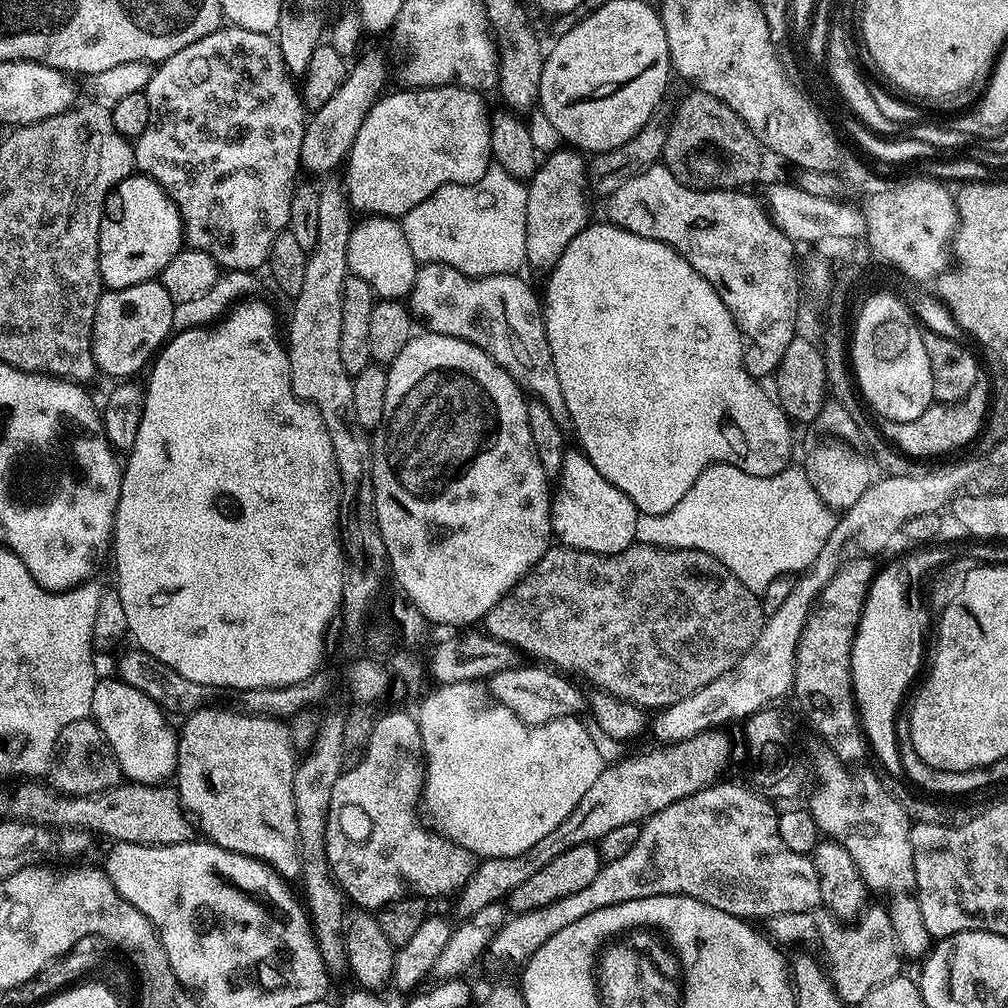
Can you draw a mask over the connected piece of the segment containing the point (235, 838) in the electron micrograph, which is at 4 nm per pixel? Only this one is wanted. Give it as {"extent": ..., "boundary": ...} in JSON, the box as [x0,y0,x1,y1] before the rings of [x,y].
{"extent":[174,706,302,881],"boundary":[[[205,706],[187,717],[188,720],[181,728],[178,728],[176,741],[176,771],[174,773],[174,792],[178,797],[178,804],[185,808],[196,819],[198,827],[204,831],[203,839],[210,844],[217,844],[222,850],[230,850],[234,854],[252,856],[255,860],[272,868],[277,875],[285,881],[299,877],[302,872],[302,857],[300,855],[300,839],[298,838],[298,822],[294,814],[294,770],[298,763],[298,750],[292,745],[291,727],[283,719],[274,716],[260,716],[243,710],[231,712],[228,708],[216,708],[217,706]]]}

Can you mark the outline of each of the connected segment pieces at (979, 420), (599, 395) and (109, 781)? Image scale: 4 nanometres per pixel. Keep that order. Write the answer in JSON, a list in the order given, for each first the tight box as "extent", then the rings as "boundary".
[{"extent":[883,378,990,458],"boundary":[[[979,378],[970,387],[970,392],[958,401],[949,404],[933,402],[929,408],[922,410],[918,418],[910,422],[884,420],[883,439],[895,446],[909,458],[920,456],[944,456],[955,448],[964,448],[985,427],[986,417],[990,411],[990,384],[987,379]]]},{"extent":[542,222,793,516],"boundary":[[[611,222],[604,224],[589,223],[587,228],[575,236],[566,246],[566,250],[556,265],[547,273],[548,285],[542,292],[542,311],[544,313],[544,333],[550,346],[550,358],[554,358],[554,374],[558,374],[558,386],[562,386],[562,398],[566,398],[566,410],[570,410],[571,431],[576,432],[579,451],[588,461],[630,502],[634,502],[637,513],[645,516],[666,514],[682,502],[682,494],[698,482],[698,474],[712,464],[729,464],[738,466],[738,470],[746,470],[746,474],[755,476],[773,476],[789,467],[792,456],[793,425],[784,409],[771,395],[764,393],[764,388],[757,377],[751,376],[744,365],[745,339],[740,335],[740,327],[734,322],[730,310],[718,298],[714,286],[686,262],[670,246],[657,240],[642,238],[638,234],[630,234],[625,228],[617,228]]]},{"extent":[50,718,121,796],"boundary":[[[89,718],[70,722],[70,726],[58,734],[50,773],[51,787],[57,792],[63,792],[65,796],[98,796],[116,787],[121,780],[120,762],[95,720]]]}]

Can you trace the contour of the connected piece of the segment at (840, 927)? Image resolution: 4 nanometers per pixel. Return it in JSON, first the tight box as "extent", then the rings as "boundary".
{"extent":[774,906,901,1006],"boundary":[[[820,906],[813,912],[780,914],[774,918],[774,924],[776,924],[774,940],[780,946],[790,944],[802,936],[808,936],[811,932],[816,935],[816,940],[820,943],[821,950],[824,951],[823,959],[826,961],[826,971],[831,976],[832,985],[835,986],[836,992],[845,1005],[858,1006],[862,1002],[862,998],[866,998],[866,994],[870,994],[870,990],[901,975],[900,939],[896,937],[887,907],[865,907],[855,922],[845,922],[843,919],[833,916],[827,908]]]}

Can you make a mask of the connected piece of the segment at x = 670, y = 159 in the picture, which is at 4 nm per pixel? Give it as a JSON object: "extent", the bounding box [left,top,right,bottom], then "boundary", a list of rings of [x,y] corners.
{"extent":[662,90,765,184],"boundary":[[[692,90],[692,93],[681,102],[680,106],[678,104],[675,107],[662,157],[664,167],[669,168],[673,173],[681,172],[679,169],[681,160],[685,160],[684,154],[700,140],[715,140],[720,143],[721,147],[728,148],[729,153],[734,157],[733,181],[744,183],[749,180],[754,184],[759,179],[760,163],[763,162],[765,153],[762,151],[758,137],[748,129],[746,122],[742,122],[742,118],[738,118],[738,114],[734,110],[730,110],[730,106],[726,102],[705,92]]]}

